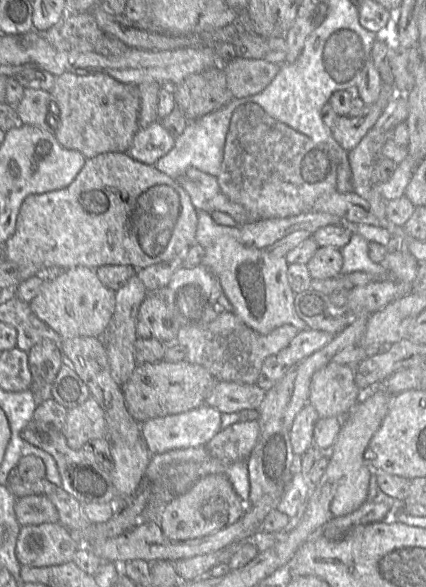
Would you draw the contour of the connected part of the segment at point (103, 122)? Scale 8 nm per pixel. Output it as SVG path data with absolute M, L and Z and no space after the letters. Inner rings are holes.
M66 72L56 76L49 93L59 108L58 124L51 121L49 111L46 118L48 125L55 128L53 135L64 148L77 150L86 159L102 153L127 152L140 129L137 85L122 83L103 73L77 75Z

